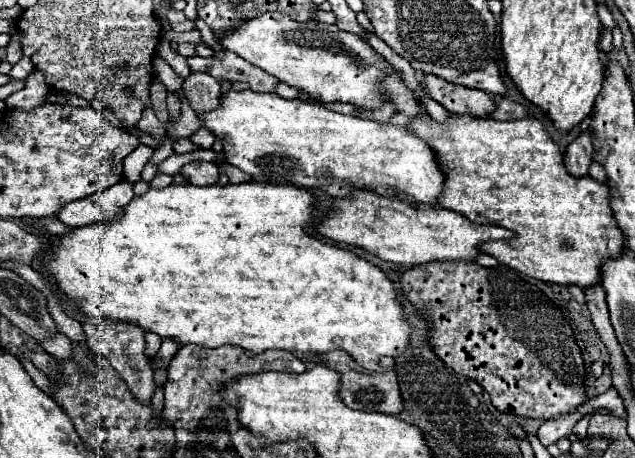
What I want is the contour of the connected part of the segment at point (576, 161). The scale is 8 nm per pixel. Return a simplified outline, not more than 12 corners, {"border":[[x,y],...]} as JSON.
{"border":[[584,129],[566,149],[566,169],[574,177],[588,173],[594,133]]}

